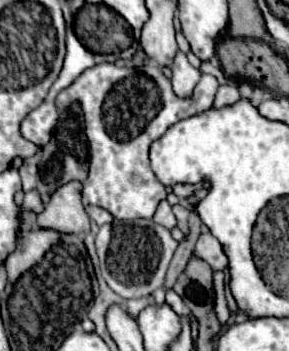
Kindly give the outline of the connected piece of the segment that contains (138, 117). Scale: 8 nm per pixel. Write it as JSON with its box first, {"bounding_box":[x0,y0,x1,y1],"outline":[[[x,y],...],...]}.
{"bounding_box":[56,61,220,219],"outline":[[[148,61],[138,69],[100,63],[84,71],[56,99],[62,109],[78,101],[84,111],[86,137],[90,143],[90,169],[82,191],[84,205],[102,207],[110,211],[114,219],[152,219],[166,191],[150,169],[148,147],[176,121],[210,109],[218,85],[220,83],[214,75],[202,73],[192,95],[188,99],[180,99],[174,95],[170,79],[160,71],[160,67]]]}

